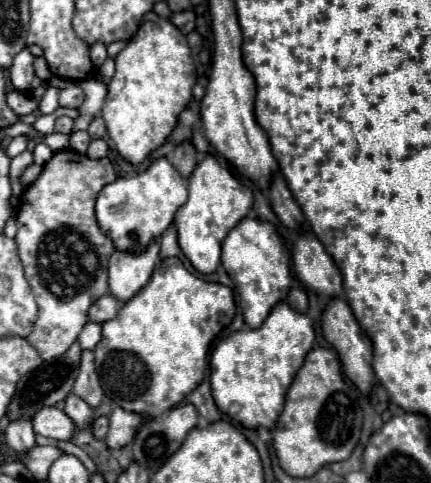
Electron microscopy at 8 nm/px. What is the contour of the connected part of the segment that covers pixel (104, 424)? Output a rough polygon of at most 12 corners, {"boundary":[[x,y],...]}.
{"boundary":[[108,417],[92,421],[96,439],[104,439],[108,433]]}

